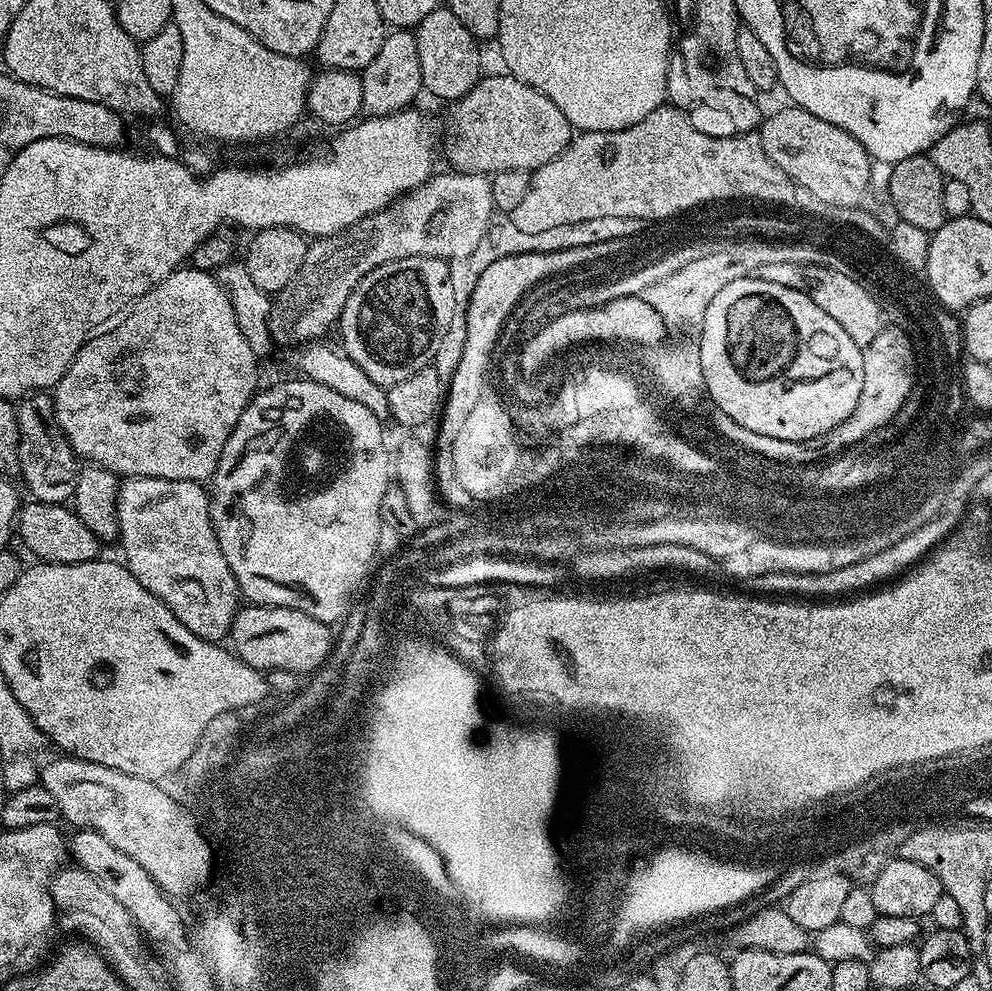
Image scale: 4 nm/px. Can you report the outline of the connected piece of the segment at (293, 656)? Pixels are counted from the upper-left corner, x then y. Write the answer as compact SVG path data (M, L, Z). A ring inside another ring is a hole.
M244 606L236 613L230 633L231 647L242 662L265 673L286 670L306 674L312 672L324 659L329 659L334 647L334 632L329 625L302 614L302 610Z

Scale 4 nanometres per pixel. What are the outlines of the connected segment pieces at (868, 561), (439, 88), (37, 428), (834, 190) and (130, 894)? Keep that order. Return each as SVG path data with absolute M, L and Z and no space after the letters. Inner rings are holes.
M926 522L920 529L906 535L906 538L894 543L894 546L890 546L889 549L864 558L853 565L844 566L838 570L830 570L829 573L787 573L781 575L778 580L780 588L784 592L797 592L800 595L797 597L800 598L840 598L843 597L840 596L843 592L860 594L865 590L875 589L872 587L882 583L883 580L889 579L888 581L891 581L893 578L907 573L913 566L919 565L929 553L939 549L952 535L948 528L936 528L936 524Z
M446 6L436 8L415 29L418 42L418 63L422 66L423 91L440 100L455 102L470 94L482 79L480 72L481 45L472 37L470 30L458 22L458 18Z
M41 390L31 393L19 401L16 413L20 427L20 445L18 458L20 459L19 479L24 480L23 487L32 491L31 499L41 504L67 505L76 492L76 479L80 477L78 457L76 451L70 446L68 435L56 418L56 401L47 391Z
M787 106L782 110L776 111L772 116L768 115L761 123L758 135L762 142L762 148L766 151L766 156L775 165L793 180L797 187L803 191L808 190L821 205L834 205L842 208L859 207L864 201L866 188L870 180L870 166L872 159L868 155L861 143L852 135L847 134L833 123L825 122L822 118L817 118L809 111L802 110L795 106Z
M89 828L73 831L71 834L71 859L73 856L76 859L73 861L79 867L94 874L94 878L98 878L98 882L102 882L102 886L106 886L106 890L110 890L110 894L114 894L114 898L118 898L118 902L122 902L122 906L130 910L132 920L143 933L145 931L154 939L168 944L185 943L184 922L180 918L179 910L172 905L175 903L156 885L154 878L150 878L150 874L142 870L142 866L138 866L134 858L130 858L130 854L122 854L118 846L112 845L107 838L102 838L102 834Z

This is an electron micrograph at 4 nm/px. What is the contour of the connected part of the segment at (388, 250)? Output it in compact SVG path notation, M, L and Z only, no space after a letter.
M455 170L433 175L394 204L333 236L313 239L298 274L274 296L274 336L288 344L316 342L337 327L346 298L378 266L407 256L467 261L494 219L491 179Z

